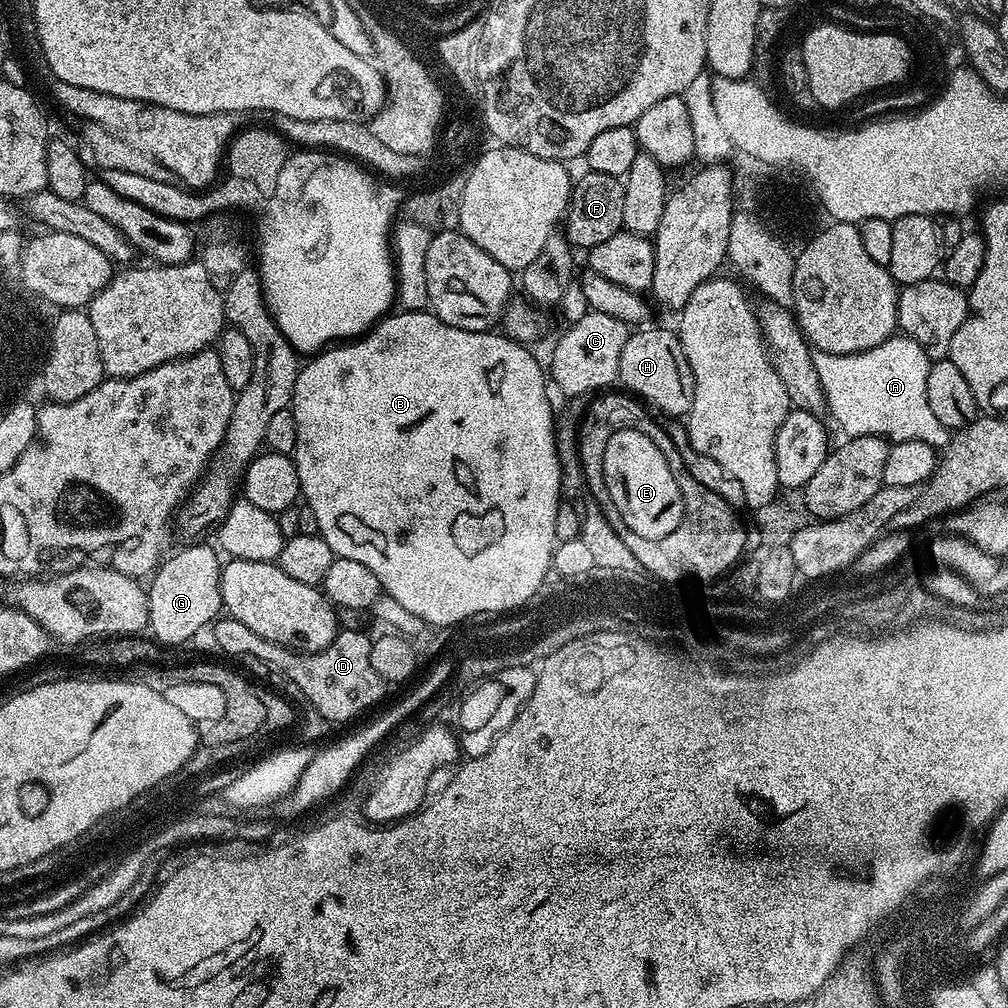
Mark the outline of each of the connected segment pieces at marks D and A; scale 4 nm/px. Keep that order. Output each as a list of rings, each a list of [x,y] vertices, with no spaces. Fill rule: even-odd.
[[[227,614],[221,615],[211,625],[211,632],[213,642],[226,655],[253,656],[254,659],[277,668],[308,699],[307,703],[327,720],[352,720],[359,712],[374,707],[386,691],[384,681],[378,678],[378,674],[374,674],[374,666],[370,666],[373,637],[367,631],[337,631],[334,642],[330,642],[326,650],[317,652],[298,652],[291,648],[283,648],[281,644],[262,638],[262,634],[254,634],[250,626],[245,626]]]
[[[893,334],[886,342],[882,342],[878,346],[874,346],[870,350],[862,350],[858,354],[826,354],[825,352],[813,351],[814,370],[818,370],[818,382],[822,382],[822,390],[824,397],[828,400],[828,411],[831,419],[836,419],[836,424],[845,433],[845,437],[853,436],[882,436],[889,442],[897,440],[917,440],[918,442],[926,442],[930,447],[940,450],[948,443],[950,439],[950,429],[942,426],[942,422],[938,422],[938,417],[930,410],[930,402],[926,402],[926,374],[930,374],[930,366],[932,361],[928,359],[926,350],[918,342],[914,342],[914,338],[903,334]]]

